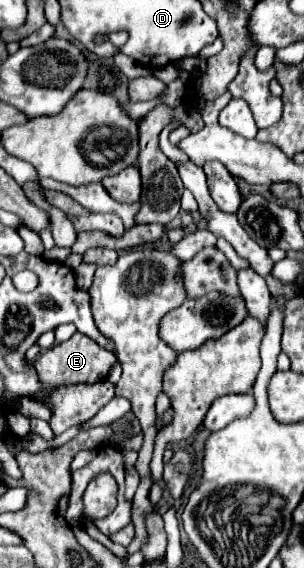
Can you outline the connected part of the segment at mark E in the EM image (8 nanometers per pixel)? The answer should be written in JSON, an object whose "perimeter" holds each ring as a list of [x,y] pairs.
{"perimeter":[[[76,332],[70,340],[56,344],[52,348],[48,348],[46,352],[42,352],[36,362],[34,362],[34,370],[38,372],[38,380],[42,384],[40,394],[36,394],[36,398],[32,398],[34,402],[50,408],[48,404],[48,396],[52,390],[62,388],[62,386],[74,386],[74,384],[96,384],[108,378],[108,372],[112,368],[112,364],[116,362],[116,356],[106,352],[104,348],[100,348],[94,340],[90,340],[86,334]]]}

